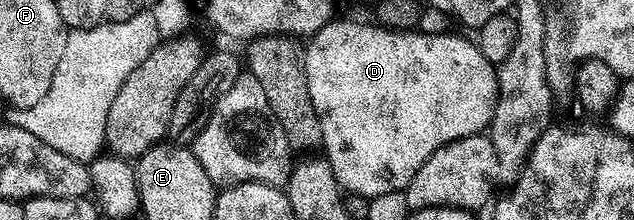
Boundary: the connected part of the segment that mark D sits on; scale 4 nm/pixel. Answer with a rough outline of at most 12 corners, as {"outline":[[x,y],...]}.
{"outline":[[333,20],[305,45],[349,195],[407,190],[487,131],[471,37]]}

